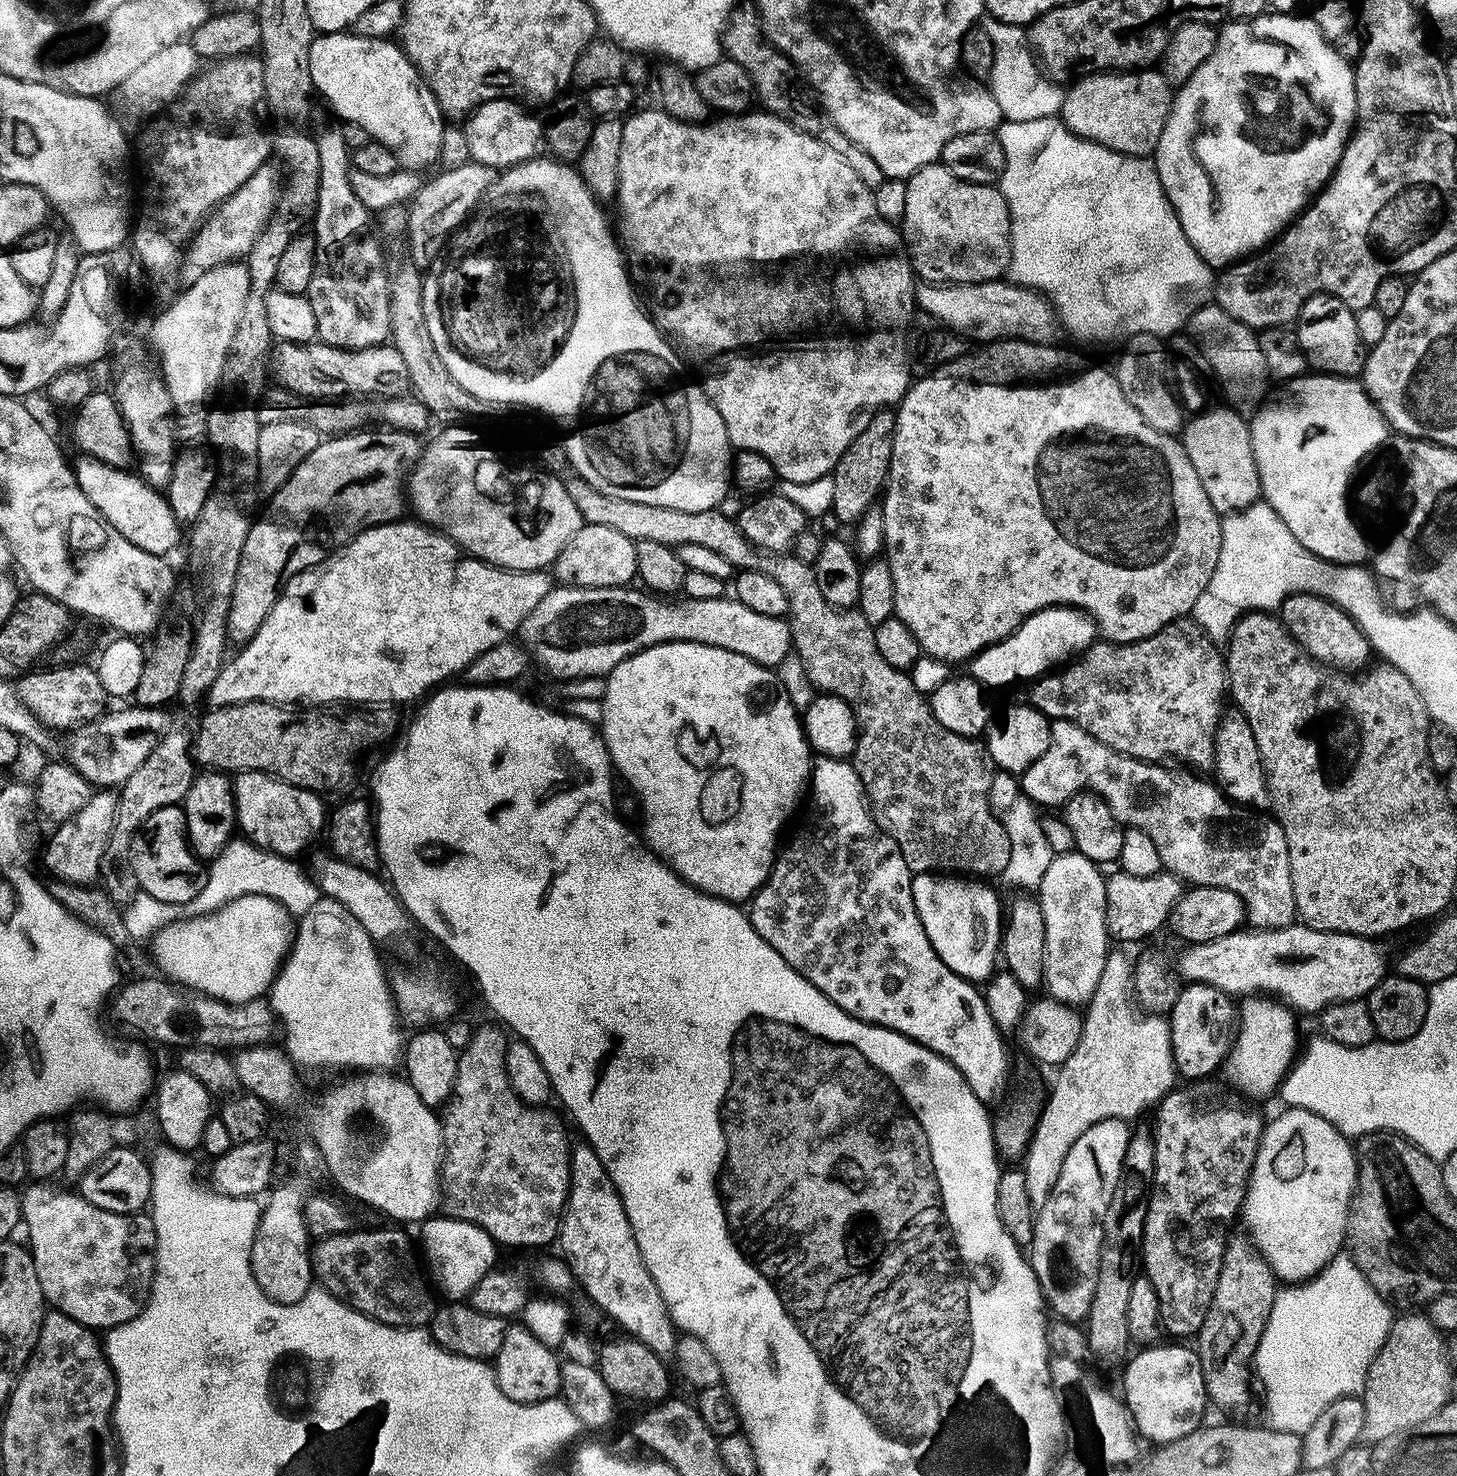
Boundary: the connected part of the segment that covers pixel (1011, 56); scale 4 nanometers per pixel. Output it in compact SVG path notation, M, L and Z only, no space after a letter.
M989 19L985 25L994 42L995 58L994 66L988 79L988 88L996 103L998 103L1001 117L1010 121L1030 121L1031 118L1055 116L1059 113L1061 104L1064 101L1065 89L1057 85L1055 79L1043 72L1031 49L1027 31L1016 24L1004 23L1001 20Z

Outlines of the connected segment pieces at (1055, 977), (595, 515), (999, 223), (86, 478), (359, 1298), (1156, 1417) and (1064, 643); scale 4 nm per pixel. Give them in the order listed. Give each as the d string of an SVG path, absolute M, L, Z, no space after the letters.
M1073 850L1071 852L1062 852L1053 855L1051 862L1049 862L1046 866L1046 870L1040 879L1038 885L1038 891L1040 891L1040 893L1035 893L1034 896L1036 903L1040 905L1042 922L1044 923L1044 957L1042 958L1041 964L1042 984L1045 989L1048 987L1047 995L1053 1000L1059 1000L1061 1004L1066 1004L1069 1006L1078 1006L1076 1004L1083 1005L1090 999L1090 997L1092 997L1092 992L1098 986L1098 982L1100 981L1104 959L1106 959L1110 951L1110 937L1108 935L1108 928L1104 925L1104 905L1106 903L1104 898L1105 877L1103 875L1100 876L1100 872L1101 869L1097 867L1097 865L1093 864L1092 861L1086 859L1081 852Z
M575 474L563 477L562 482L566 486L566 494L570 494L574 506L578 506L578 514L585 524L610 526L632 541L649 540L673 546L681 544L706 546L706 550L722 554L722 558L726 558L726 562L730 562L733 569L752 570L757 567L758 549L745 538L735 519L731 515L723 516L719 507L697 512L670 510L670 506L650 506L650 502L630 502L626 498L614 498L614 494L602 494L594 490L590 482Z
M937 162L922 166L908 177L905 190L905 212L899 218L898 228L913 273L921 281L929 284L977 284L999 280L1007 273L1012 257L1012 223L1004 193L995 183L972 184L956 177L945 164Z
M84 454L80 458L74 464L78 486L82 494L90 498L107 524L114 526L114 530L118 530L118 534L122 534L126 542L134 542L138 550L163 557L175 550L176 543L180 540L182 524L177 520L174 510L170 510L167 495L159 487L149 484L139 475L131 476L128 473L130 471L123 467L112 467L90 455Z
M388 1227L392 1228L372 1228L369 1232L351 1230L317 1239L311 1249L315 1279L319 1287L330 1295L337 1296L354 1310L392 1328L431 1325L438 1300L432 1297L433 1289L418 1259L417 1249L416 1252L412 1249L411 1238L400 1229L403 1227Z
M1156 1342L1151 1346L1144 1346L1139 1349L1140 1353L1133 1355L1123 1365L1124 1370L1124 1392L1122 1399L1132 1412L1136 1430L1145 1441L1153 1440L1153 1445L1165 1446L1186 1438L1197 1428L1205 1423L1204 1411L1210 1408L1206 1378L1200 1356L1195 1347L1186 1345L1184 1342Z
M1063 606L1044 608L1041 612L1028 616L1004 640L999 640L997 644L976 653L970 660L972 666L970 676L988 690L1004 688L1015 680L1032 682L1051 673L1057 666L1079 657L1089 646L1097 643L1097 640L1096 622L1087 612Z

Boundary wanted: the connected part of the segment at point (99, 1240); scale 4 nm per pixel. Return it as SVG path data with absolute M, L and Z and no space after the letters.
M32 1182L20 1196L22 1224L28 1227L27 1243L47 1303L55 1311L93 1330L117 1328L120 1324L130 1322L146 1306L156 1273L156 1227L151 1215L123 1216L86 1202L75 1191L59 1192L56 1188L48 1187L52 1186L44 1182Z

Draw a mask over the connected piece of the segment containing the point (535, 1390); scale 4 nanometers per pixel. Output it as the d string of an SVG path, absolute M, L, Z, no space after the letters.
M521 1322L509 1323L506 1338L502 1338L502 1347L494 1357L496 1381L514 1402L537 1404L547 1400L555 1400L560 1396L560 1365L561 1357L556 1357L557 1351L540 1342Z

